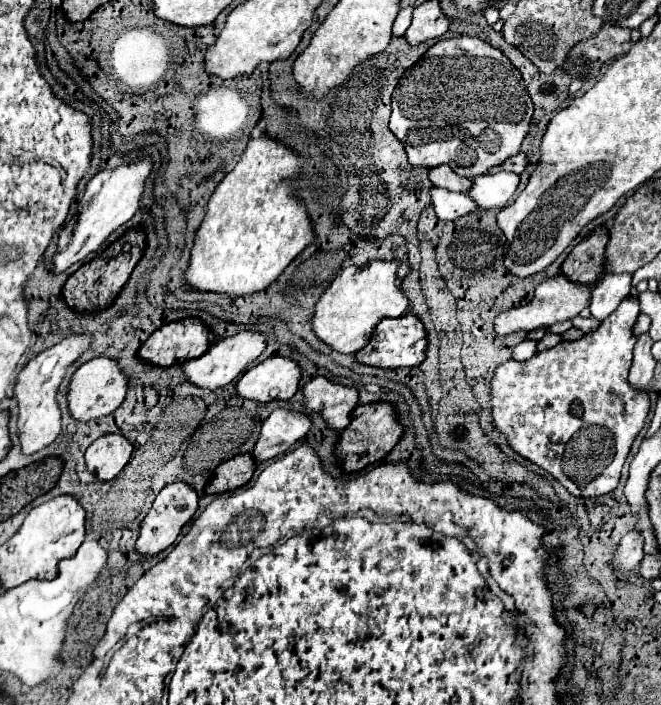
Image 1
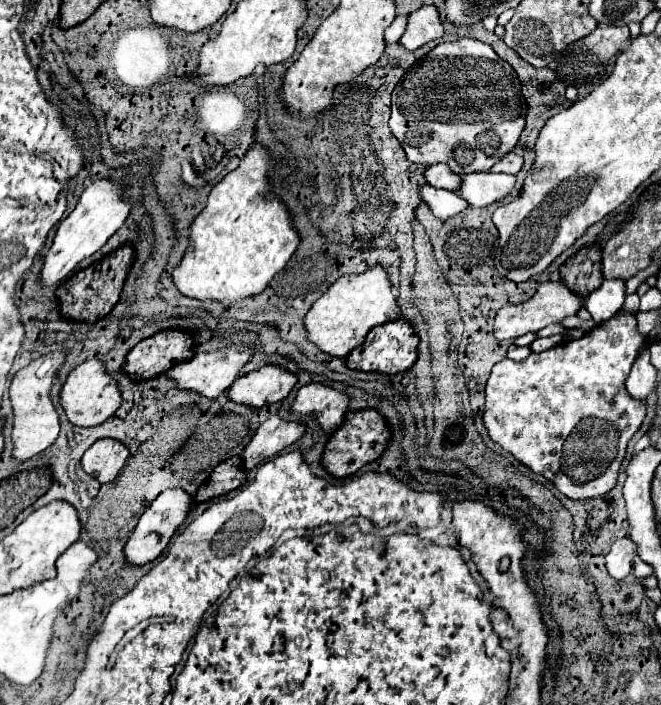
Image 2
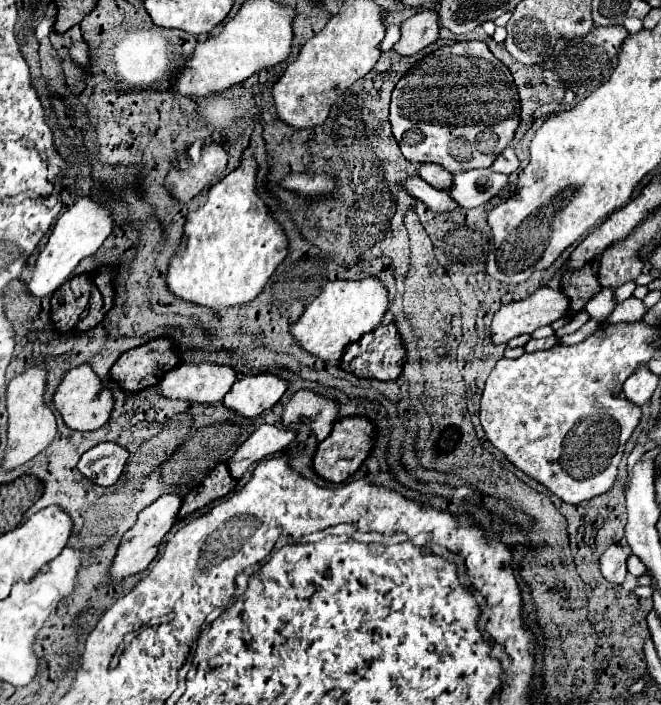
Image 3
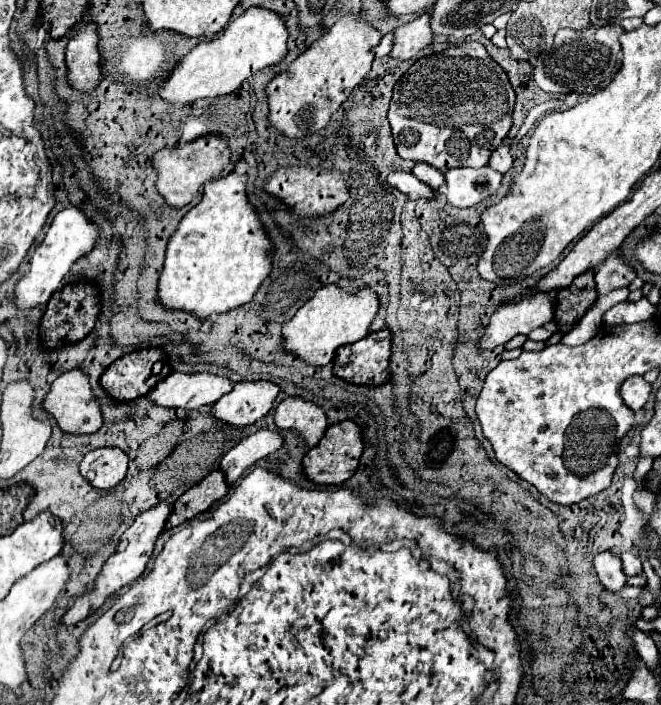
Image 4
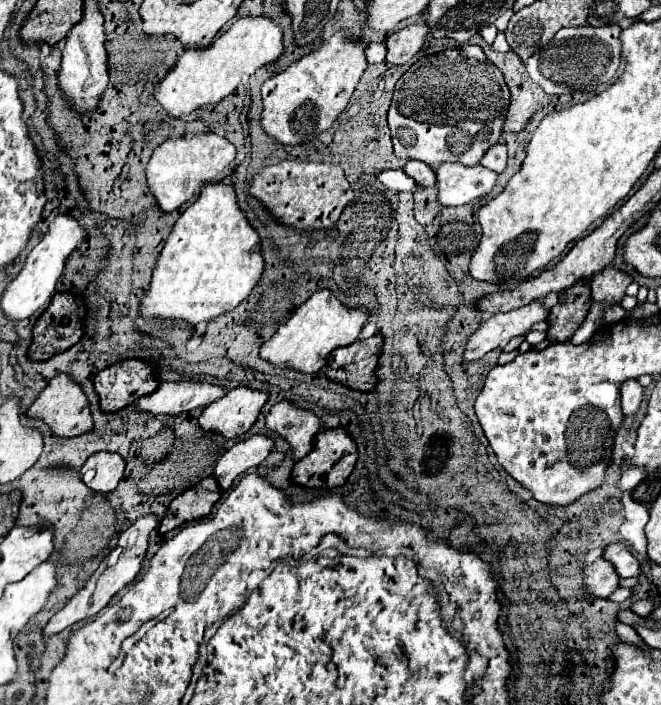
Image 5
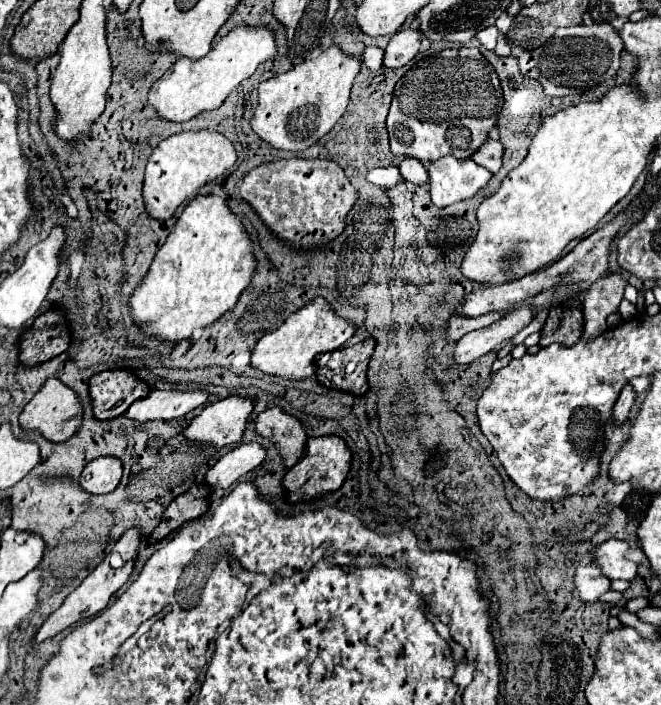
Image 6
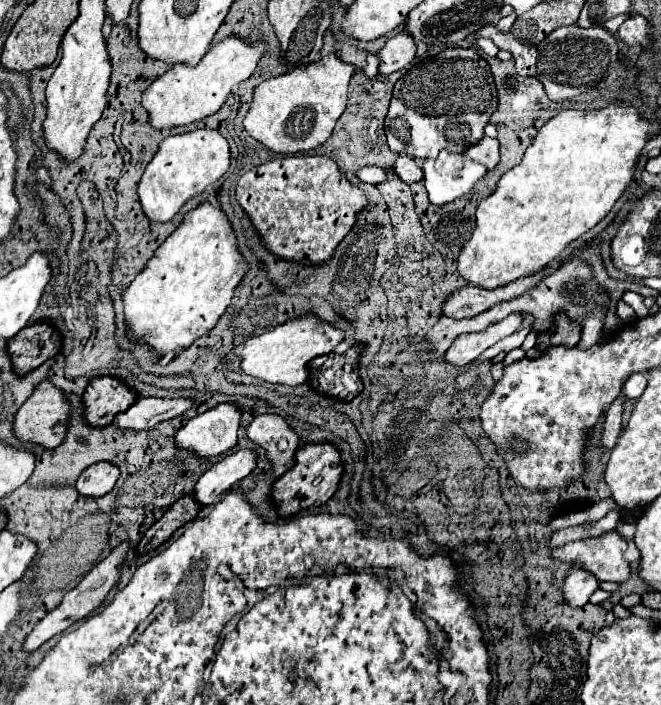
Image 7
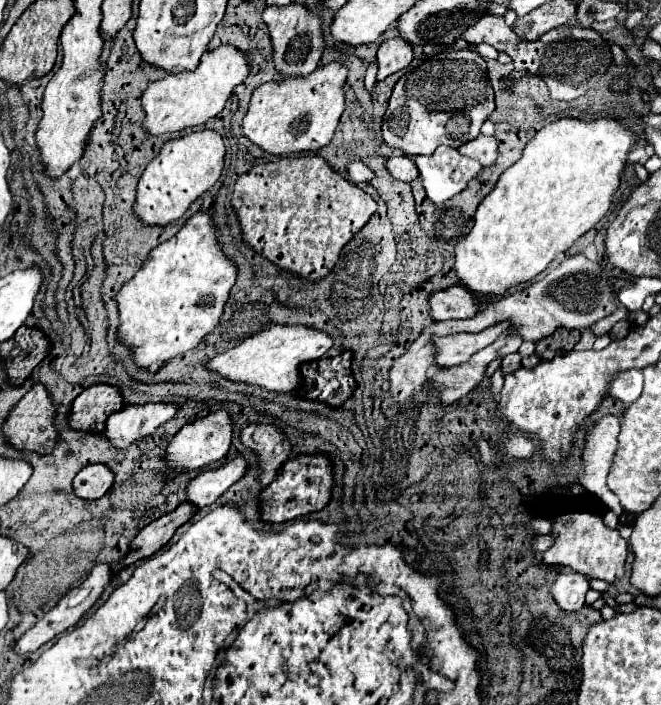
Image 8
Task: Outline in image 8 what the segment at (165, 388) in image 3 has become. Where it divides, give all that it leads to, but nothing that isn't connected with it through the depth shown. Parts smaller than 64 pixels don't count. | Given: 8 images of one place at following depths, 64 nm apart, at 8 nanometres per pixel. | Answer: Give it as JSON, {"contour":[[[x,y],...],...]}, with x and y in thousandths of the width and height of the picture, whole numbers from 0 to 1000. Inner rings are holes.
{"contour":[[[224,570],[224,573],[197,573],[179,584],[172,584],[160,596],[160,618],[169,633],[188,635],[197,627],[206,627],[224,616],[230,616],[242,601],[263,593],[272,582],[269,573],[248,570]]]}

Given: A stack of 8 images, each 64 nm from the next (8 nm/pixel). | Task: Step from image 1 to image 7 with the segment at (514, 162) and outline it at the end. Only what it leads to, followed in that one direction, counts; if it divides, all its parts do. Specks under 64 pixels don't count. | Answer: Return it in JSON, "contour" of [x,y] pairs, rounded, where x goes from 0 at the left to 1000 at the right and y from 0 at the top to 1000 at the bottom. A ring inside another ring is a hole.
{"contour":[[[732,193],[723,201],[723,207],[717,204],[714,210],[708,210],[700,218],[705,218],[705,224],[711,224],[717,230],[732,233],[738,241],[747,241],[753,235],[753,227],[756,227],[756,204],[753,204],[750,196]]]}

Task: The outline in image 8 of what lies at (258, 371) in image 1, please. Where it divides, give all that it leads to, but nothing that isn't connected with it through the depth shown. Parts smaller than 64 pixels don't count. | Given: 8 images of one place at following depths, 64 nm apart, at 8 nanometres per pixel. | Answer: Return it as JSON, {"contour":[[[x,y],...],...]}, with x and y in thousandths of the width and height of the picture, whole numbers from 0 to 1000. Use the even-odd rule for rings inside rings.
{"contour":[[[342,582],[318,584],[309,593],[300,593],[269,610],[269,616],[260,621],[260,627],[251,635],[251,652],[254,652],[254,670],[263,667],[303,667],[306,661],[315,661],[333,650],[339,650],[351,633],[351,610],[354,599]]]}

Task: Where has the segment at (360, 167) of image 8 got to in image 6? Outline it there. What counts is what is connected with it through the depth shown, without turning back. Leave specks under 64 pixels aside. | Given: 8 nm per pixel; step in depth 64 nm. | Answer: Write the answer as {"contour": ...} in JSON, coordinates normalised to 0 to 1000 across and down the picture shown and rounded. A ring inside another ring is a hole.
{"contour":[[[587,235],[587,238],[566,238],[554,247],[554,255],[560,255],[563,261],[572,261],[578,267],[593,267],[608,261],[608,247],[602,244],[599,235]]]}

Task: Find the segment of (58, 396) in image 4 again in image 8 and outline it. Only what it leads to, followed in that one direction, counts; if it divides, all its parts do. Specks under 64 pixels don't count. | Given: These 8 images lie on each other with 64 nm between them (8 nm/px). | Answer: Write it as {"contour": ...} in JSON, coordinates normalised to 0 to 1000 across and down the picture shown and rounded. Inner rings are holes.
{"contour":[[[51,545],[48,553],[18,579],[9,604],[6,604],[6,616],[12,621],[12,627],[18,627],[24,635],[42,635],[51,638],[57,644],[76,644],[82,638],[82,630],[88,627],[88,613],[82,604],[82,590],[85,590],[85,576],[79,570],[76,553],[67,545]]]}

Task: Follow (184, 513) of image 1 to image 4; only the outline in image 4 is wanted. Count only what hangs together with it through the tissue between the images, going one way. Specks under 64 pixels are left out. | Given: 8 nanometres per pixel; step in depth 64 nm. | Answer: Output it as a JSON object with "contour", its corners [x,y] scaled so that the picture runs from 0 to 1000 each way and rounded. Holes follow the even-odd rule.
{"contour":[[[239,712],[239,715],[233,715],[230,721],[224,721],[221,726],[215,726],[215,729],[203,738],[203,743],[185,757],[179,783],[172,783],[172,789],[166,789],[166,791],[160,794],[160,800],[157,800],[151,817],[145,820],[142,837],[115,851],[115,857],[97,871],[94,885],[115,885],[115,882],[127,879],[127,877],[136,874],[148,860],[154,860],[157,851],[160,851],[169,840],[175,840],[175,837],[185,834],[188,828],[206,823],[206,820],[221,809],[221,800],[224,800],[224,794],[227,794],[227,789],[230,789],[230,783],[233,783],[233,772],[236,772],[239,760],[248,755],[248,746],[251,746],[251,738],[257,735],[257,726],[260,726],[260,715],[257,715],[257,712]]]}

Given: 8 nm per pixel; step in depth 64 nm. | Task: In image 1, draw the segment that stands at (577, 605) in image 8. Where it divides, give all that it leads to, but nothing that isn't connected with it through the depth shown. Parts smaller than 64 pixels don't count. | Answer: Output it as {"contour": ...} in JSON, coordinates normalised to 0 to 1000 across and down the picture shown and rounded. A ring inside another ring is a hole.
{"contour":[[[956,752],[941,763],[941,769],[938,769],[935,780],[932,780],[932,791],[929,791],[926,803],[941,809],[941,811],[956,809],[956,806],[962,806],[968,800],[971,791],[974,791],[971,760],[965,760],[965,752]]]}

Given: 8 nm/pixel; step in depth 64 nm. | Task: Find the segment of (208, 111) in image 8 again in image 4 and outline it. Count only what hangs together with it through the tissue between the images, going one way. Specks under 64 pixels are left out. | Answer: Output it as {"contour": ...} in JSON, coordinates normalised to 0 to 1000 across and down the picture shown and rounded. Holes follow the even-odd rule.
{"contour":[[[372,11],[324,57],[315,62],[303,60],[275,82],[269,96],[242,125],[242,136],[257,148],[290,148],[303,139],[330,139],[348,133],[384,102],[421,91],[436,77],[433,60],[436,40],[427,23],[405,17],[405,11]]]}

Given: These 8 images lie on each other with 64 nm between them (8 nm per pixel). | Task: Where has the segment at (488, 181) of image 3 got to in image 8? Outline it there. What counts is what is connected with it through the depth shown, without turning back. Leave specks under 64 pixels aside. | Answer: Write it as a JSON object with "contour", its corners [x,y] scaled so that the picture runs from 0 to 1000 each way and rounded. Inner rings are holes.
{"contour":[[[681,207],[663,210],[654,221],[632,221],[629,235],[644,278],[657,289],[669,289],[696,275],[729,241],[726,230],[699,221]]]}

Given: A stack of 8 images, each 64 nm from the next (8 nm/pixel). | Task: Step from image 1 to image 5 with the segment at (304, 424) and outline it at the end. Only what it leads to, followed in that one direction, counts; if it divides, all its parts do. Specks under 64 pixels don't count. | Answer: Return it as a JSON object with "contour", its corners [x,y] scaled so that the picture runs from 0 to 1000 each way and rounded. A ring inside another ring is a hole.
{"contour":[[[384,616],[366,627],[357,627],[327,658],[324,675],[333,692],[339,698],[351,692],[354,681],[360,681],[372,667],[390,661],[408,644],[411,633],[411,621],[399,616]]]}

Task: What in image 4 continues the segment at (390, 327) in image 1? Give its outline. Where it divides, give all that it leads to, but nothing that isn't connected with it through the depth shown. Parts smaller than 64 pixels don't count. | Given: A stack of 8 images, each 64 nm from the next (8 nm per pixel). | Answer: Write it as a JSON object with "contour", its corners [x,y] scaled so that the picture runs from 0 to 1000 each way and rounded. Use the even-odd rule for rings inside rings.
{"contour":[[[578,465],[548,482],[517,491],[505,508],[505,530],[536,545],[581,545],[590,539],[593,471]]]}

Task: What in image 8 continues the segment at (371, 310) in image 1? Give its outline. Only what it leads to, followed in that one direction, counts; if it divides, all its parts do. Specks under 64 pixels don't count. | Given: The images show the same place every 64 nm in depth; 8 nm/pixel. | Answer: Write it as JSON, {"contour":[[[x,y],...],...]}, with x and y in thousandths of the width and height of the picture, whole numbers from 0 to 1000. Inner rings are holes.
{"contour":[[[411,462],[396,468],[378,479],[372,479],[357,494],[324,505],[315,513],[315,522],[336,530],[345,539],[363,539],[375,545],[390,545],[402,553],[415,556],[442,556],[457,542],[454,519],[460,513],[478,511],[490,505],[502,494],[505,482],[490,468],[478,468],[469,462]]]}

